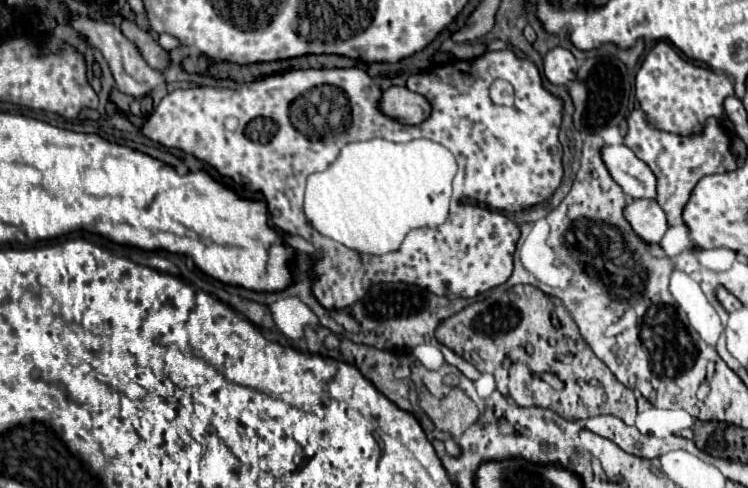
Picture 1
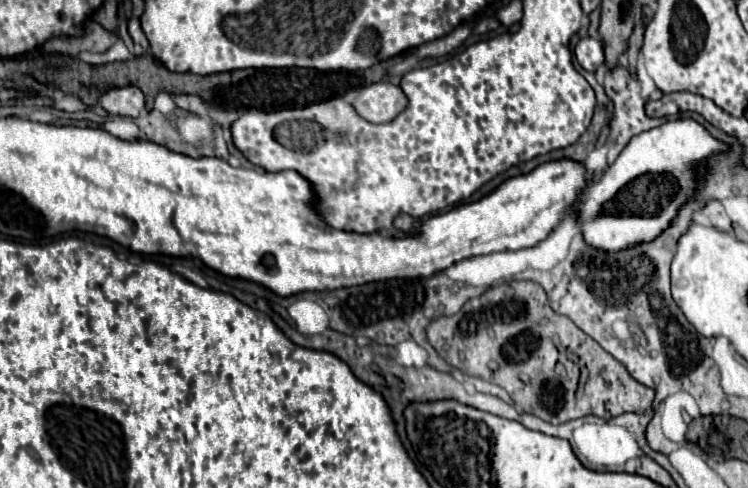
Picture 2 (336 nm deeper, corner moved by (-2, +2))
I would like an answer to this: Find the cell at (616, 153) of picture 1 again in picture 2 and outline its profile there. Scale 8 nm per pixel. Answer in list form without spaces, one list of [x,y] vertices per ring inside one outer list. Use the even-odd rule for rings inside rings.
[[[716,199],[708,201],[698,213],[704,215],[704,217],[708,217],[712,227],[720,227],[720,229],[732,231],[732,221],[728,219],[728,215],[726,215],[726,211],[724,211],[724,207],[722,207],[720,201],[716,201]]]

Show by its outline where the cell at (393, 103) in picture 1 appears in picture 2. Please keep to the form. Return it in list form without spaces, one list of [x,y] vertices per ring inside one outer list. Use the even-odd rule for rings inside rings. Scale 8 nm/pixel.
[[[372,83],[360,89],[354,109],[370,123],[388,123],[408,107],[408,97],[398,85]]]

